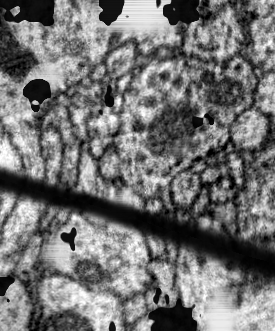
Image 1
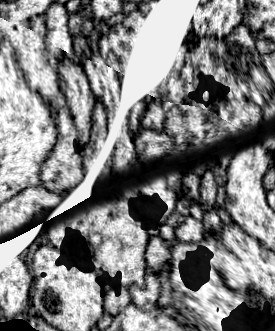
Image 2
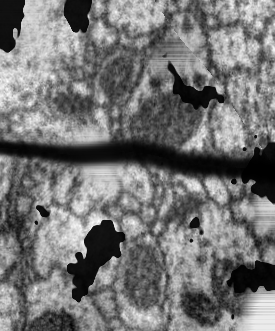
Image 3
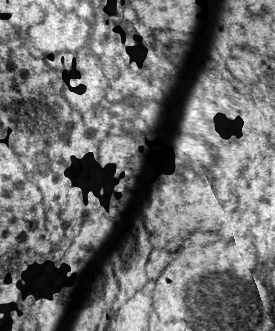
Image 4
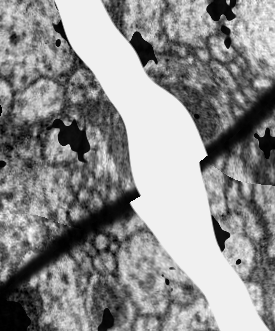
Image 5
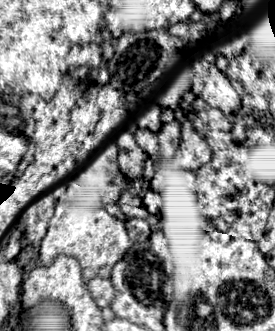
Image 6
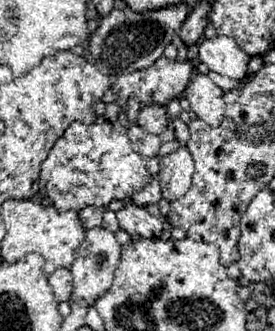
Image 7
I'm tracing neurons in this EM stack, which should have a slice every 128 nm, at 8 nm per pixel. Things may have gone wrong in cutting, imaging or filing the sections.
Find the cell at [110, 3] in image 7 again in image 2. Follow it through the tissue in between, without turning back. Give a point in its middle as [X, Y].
[105, 5]

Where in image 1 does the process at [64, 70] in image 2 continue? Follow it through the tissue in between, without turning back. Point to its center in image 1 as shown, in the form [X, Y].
[52, 142]

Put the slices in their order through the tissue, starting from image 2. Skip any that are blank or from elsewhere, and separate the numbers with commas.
2, 1, 5, 3, 6, 4, 7

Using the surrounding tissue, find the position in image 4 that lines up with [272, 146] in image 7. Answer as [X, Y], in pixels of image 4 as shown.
[20, 130]

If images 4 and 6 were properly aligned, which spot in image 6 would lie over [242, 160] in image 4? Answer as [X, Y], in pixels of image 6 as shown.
[55, 168]

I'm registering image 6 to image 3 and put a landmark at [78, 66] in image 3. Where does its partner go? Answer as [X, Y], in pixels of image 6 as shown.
[93, 53]

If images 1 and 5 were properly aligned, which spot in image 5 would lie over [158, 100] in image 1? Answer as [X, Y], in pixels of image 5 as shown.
[200, 88]

